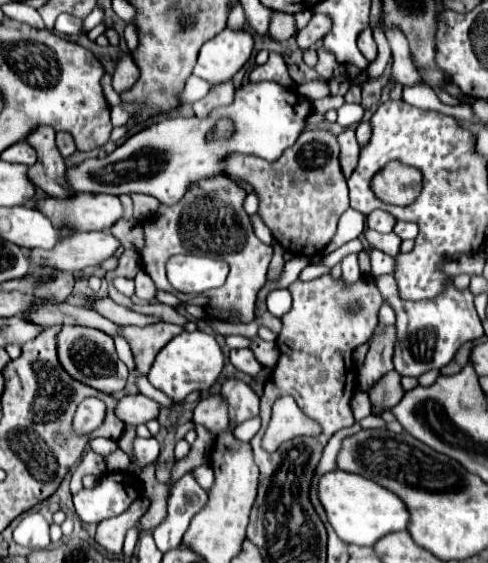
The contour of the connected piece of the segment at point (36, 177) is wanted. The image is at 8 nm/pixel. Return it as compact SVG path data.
M37 128L37 132L33 132L33 136L29 136L25 142L37 150L37 162L29 170L29 178L35 182L35 186L53 198L75 196L77 192L65 178L67 166L57 152L55 132L51 128Z

